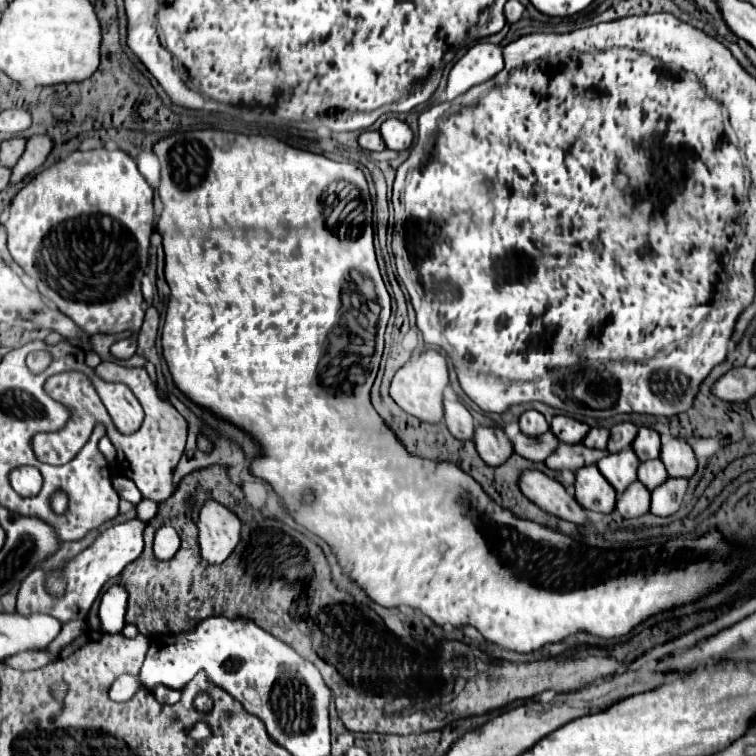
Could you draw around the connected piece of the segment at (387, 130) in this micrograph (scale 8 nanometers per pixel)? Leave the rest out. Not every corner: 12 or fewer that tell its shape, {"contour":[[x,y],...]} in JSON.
{"contour":[[387,118],[381,134],[391,150],[407,150],[413,132],[407,122]]}

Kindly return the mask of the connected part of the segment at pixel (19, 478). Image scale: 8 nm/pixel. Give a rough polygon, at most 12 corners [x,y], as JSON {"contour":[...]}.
{"contour":[[31,466],[11,472],[11,486],[21,496],[37,495],[43,484]]}

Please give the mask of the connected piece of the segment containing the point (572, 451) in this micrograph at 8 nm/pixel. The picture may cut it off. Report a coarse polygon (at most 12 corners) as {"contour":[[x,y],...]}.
{"contour":[[559,444],[547,458],[551,470],[579,470],[597,464],[607,450]]}

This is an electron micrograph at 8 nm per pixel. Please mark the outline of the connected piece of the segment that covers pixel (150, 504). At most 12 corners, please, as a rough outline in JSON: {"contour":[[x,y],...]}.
{"contour":[[142,498],[137,518],[147,523],[158,511],[158,504]]}

